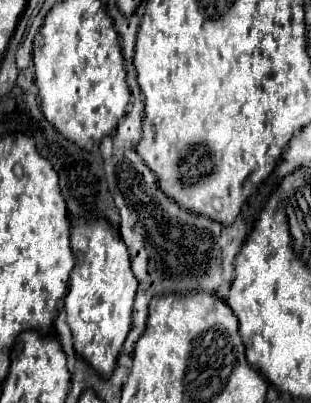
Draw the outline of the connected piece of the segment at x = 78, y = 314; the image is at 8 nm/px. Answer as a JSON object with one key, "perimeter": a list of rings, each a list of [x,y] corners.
{"perimeter":[[[107,220],[73,222],[71,250],[75,256],[75,268],[71,270],[69,292],[65,296],[65,312],[67,324],[73,332],[73,346],[77,356],[81,356],[97,374],[109,378],[131,330],[131,310],[137,292],[137,278],[131,272],[129,250]]]}

